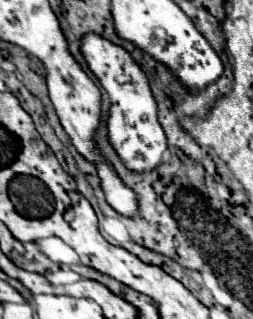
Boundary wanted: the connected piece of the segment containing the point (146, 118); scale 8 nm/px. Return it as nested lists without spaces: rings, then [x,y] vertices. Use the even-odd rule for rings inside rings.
[[[84,33],[80,41],[80,51],[88,63],[88,69],[98,77],[98,81],[110,95],[112,107],[108,117],[108,137],[124,165],[136,173],[158,167],[162,163],[162,153],[166,151],[168,143],[164,129],[158,123],[158,107],[150,91],[146,73],[124,47],[114,45],[98,33]]]

